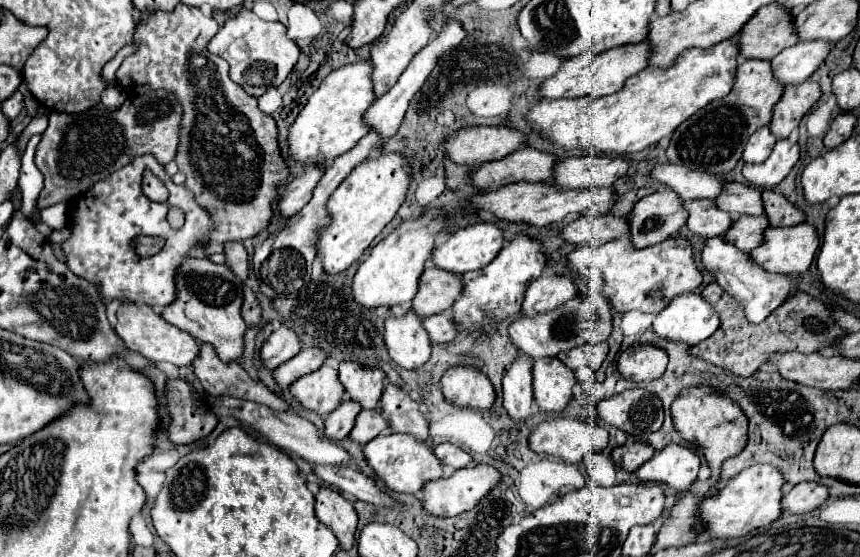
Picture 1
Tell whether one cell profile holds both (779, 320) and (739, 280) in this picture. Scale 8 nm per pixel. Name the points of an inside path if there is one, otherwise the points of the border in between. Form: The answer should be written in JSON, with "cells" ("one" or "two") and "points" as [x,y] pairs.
{"cells":"two","points":[[714,281],[743,307],[745,318],[753,324],[760,324],[765,318],[768,318],[797,288]]}

